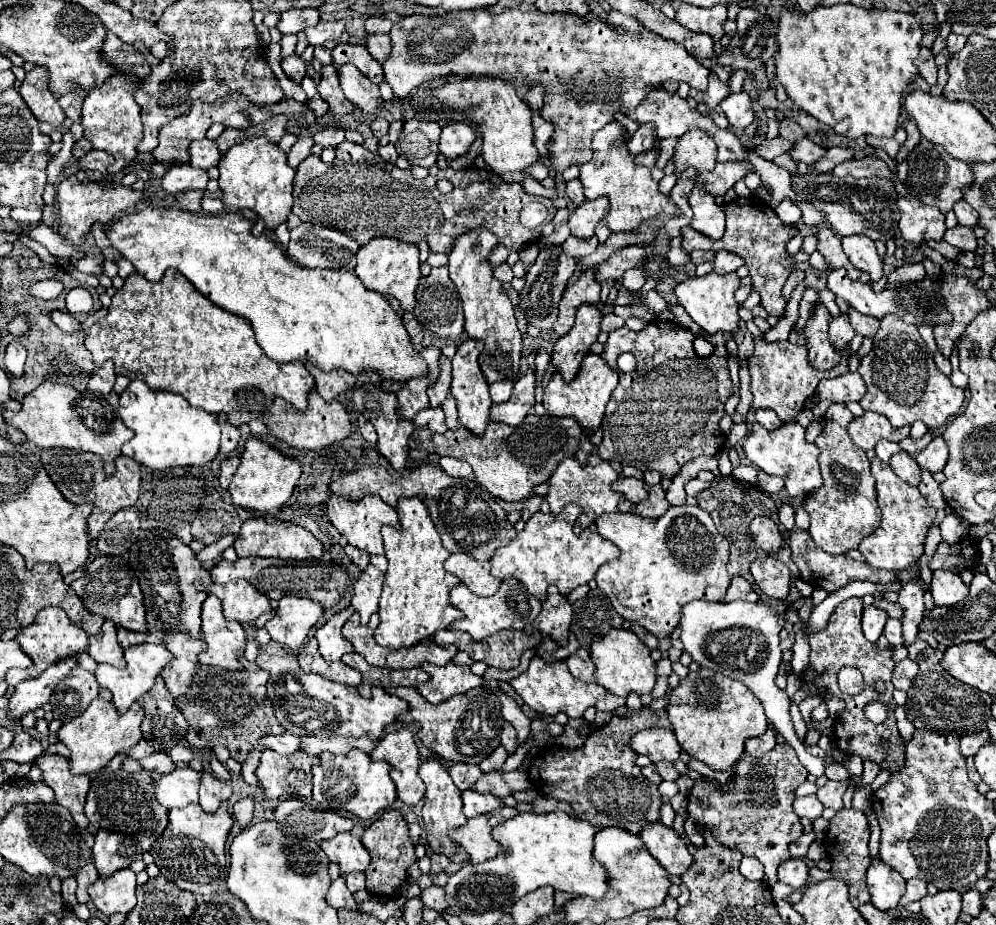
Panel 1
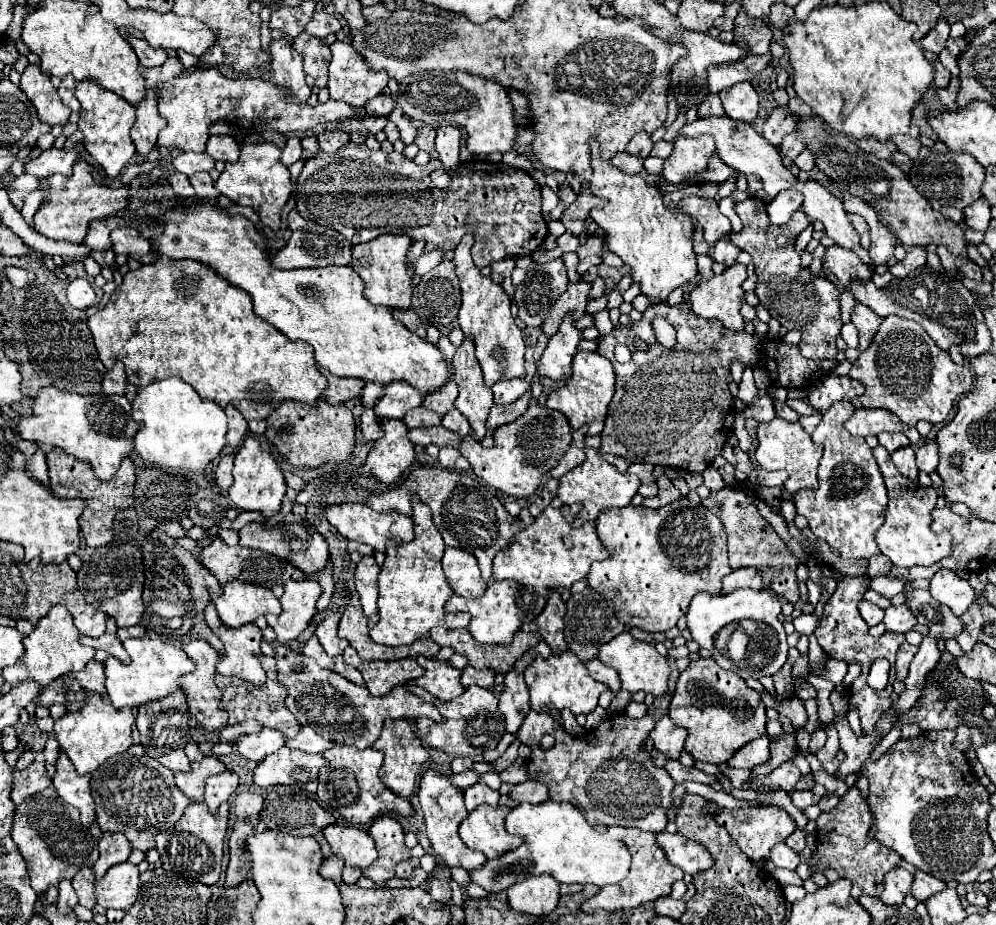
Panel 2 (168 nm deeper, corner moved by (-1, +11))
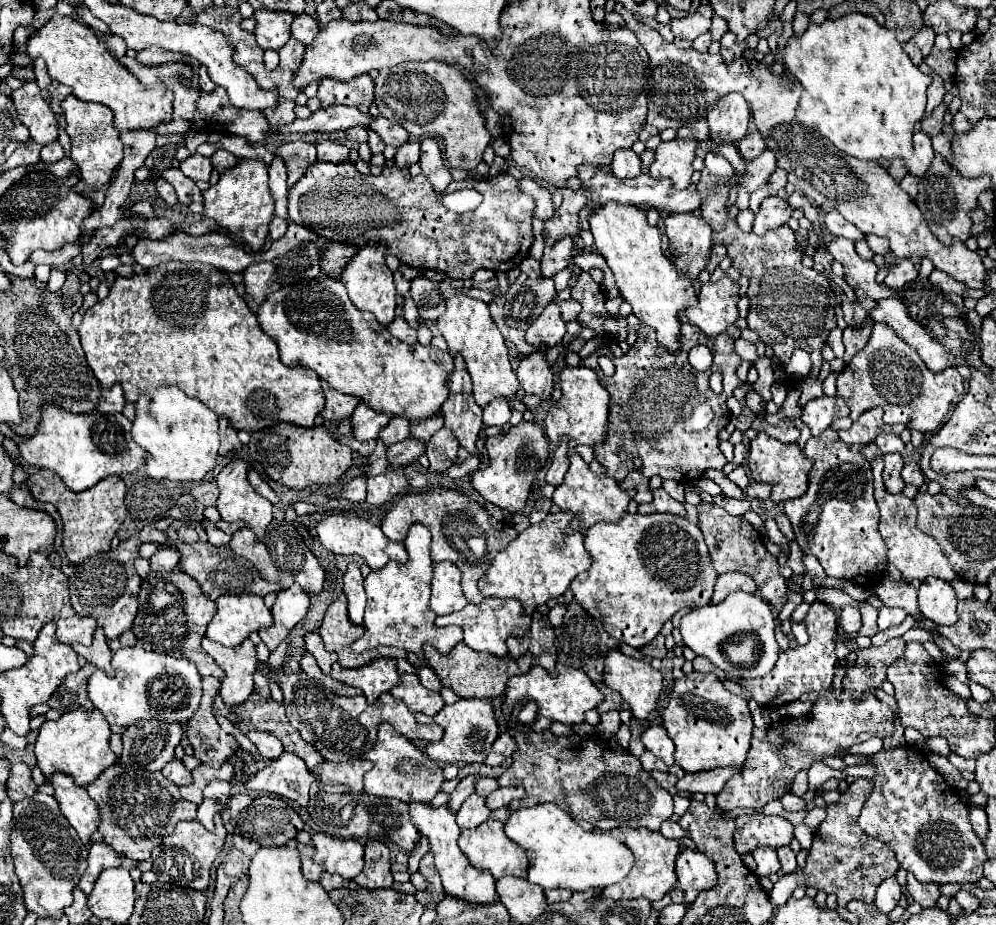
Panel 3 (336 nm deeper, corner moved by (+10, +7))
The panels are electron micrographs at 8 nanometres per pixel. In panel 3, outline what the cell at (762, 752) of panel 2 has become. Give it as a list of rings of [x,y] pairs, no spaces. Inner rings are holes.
[[[717,767],[717,769],[709,769],[709,771],[701,771],[701,773],[687,773],[683,779],[679,779],[677,789],[679,791],[689,791],[689,793],[713,793],[717,795],[725,783],[739,775],[743,771],[743,767]]]

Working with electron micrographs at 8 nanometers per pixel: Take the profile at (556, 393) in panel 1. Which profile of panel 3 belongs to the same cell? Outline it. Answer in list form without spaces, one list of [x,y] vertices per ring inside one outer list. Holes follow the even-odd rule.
[[[563,367],[559,373],[561,379],[561,399],[551,405],[551,409],[545,415],[545,433],[553,445],[559,445],[561,435],[569,435],[570,450],[575,451],[577,445],[597,445],[605,437],[605,423],[607,423],[607,403],[609,395],[599,383],[597,371],[589,367]]]

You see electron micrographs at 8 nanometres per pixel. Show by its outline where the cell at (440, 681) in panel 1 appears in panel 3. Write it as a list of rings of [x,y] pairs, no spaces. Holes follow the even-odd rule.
[[[401,675],[401,683],[393,687],[393,697],[405,701],[411,711],[421,711],[425,715],[435,715],[445,703],[439,691],[429,691],[421,685],[417,675]]]

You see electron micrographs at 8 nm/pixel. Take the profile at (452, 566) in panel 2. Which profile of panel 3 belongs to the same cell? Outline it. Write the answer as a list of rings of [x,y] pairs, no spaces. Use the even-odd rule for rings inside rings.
[[[439,561],[433,565],[431,581],[431,609],[437,615],[447,615],[461,611],[469,601],[465,601],[461,589],[461,569],[449,561]]]

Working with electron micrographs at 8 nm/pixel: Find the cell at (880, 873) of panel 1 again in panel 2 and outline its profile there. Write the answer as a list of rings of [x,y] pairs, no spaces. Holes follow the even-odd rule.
[[[906,869],[890,871],[884,877],[884,891],[880,899],[886,905],[900,905],[904,897],[910,893],[910,885],[912,885],[912,875]]]

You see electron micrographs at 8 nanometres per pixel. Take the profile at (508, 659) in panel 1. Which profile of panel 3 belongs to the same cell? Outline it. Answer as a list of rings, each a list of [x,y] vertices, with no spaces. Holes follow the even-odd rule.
[[[457,643],[453,647],[453,651],[449,655],[443,655],[439,653],[437,649],[433,649],[431,645],[423,645],[423,653],[425,653],[425,659],[429,663],[429,667],[441,677],[443,685],[451,687],[455,693],[459,693],[461,697],[495,697],[499,693],[505,691],[505,685],[507,685],[507,679],[517,675],[517,673],[523,673],[525,669],[529,669],[529,661],[533,659],[531,653],[525,653],[523,657],[519,659],[513,659],[513,657],[497,657],[497,655],[491,655],[491,653],[479,653],[479,651],[473,651],[469,649],[465,643]]]

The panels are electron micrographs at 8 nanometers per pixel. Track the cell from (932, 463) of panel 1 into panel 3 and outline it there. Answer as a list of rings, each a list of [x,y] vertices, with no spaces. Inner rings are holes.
[[[909,461],[901,471],[905,483],[913,483],[915,487],[921,487],[925,483],[925,475],[921,475],[921,467],[915,461]]]

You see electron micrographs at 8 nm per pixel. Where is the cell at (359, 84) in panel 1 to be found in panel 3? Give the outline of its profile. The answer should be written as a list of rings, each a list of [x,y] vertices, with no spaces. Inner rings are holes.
[[[377,115],[371,119],[369,127],[381,135],[381,139],[387,143],[387,145],[395,145],[395,147],[401,147],[403,143],[409,141],[409,133],[397,125],[397,123],[391,123],[389,119],[385,119],[383,115]]]

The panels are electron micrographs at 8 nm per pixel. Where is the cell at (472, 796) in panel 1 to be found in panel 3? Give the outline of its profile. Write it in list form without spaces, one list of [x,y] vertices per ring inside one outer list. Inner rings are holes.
[[[473,793],[463,801],[461,809],[457,811],[457,825],[461,829],[463,827],[473,829],[473,827],[481,825],[483,821],[487,821],[489,815],[491,815],[491,809],[485,805],[485,797]]]

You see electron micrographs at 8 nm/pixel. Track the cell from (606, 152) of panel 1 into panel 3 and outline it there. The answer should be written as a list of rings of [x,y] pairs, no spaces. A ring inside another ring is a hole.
[[[577,177],[569,179],[566,188],[582,188],[590,206],[594,206],[594,213],[588,218],[588,222],[595,239],[595,247],[611,267],[621,297],[629,301],[639,321],[643,321],[647,327],[655,327],[659,343],[663,343],[667,349],[677,351],[677,339],[681,329],[677,313],[695,303],[695,291],[691,279],[677,269],[673,259],[665,257],[661,249],[659,227],[649,225],[645,211],[631,203],[599,203],[597,191],[585,189]]]

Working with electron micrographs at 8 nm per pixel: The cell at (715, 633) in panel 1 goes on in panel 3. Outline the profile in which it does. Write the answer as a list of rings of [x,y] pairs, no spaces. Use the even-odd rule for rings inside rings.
[[[733,593],[717,605],[695,607],[681,617],[683,643],[701,657],[707,657],[727,677],[749,679],[767,675],[779,657],[775,641],[775,615],[765,599],[751,593]]]

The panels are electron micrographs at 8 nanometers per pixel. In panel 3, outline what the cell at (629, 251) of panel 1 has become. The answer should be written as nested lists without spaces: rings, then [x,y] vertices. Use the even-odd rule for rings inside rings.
[[[565,237],[557,241],[553,247],[545,247],[543,259],[541,259],[541,271],[545,277],[553,277],[561,269],[565,269],[573,261],[573,241],[571,237]]]

